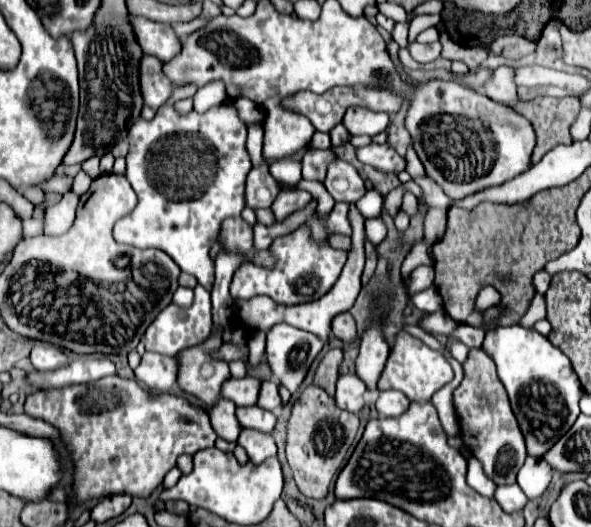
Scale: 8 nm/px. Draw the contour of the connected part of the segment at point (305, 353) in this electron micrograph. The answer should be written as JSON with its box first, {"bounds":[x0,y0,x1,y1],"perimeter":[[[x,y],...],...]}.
{"bounds":[266,324,322,394],"perimeter":[[[276,324],[266,338],[266,360],[272,374],[294,394],[312,360],[322,350],[322,340],[288,324]]]}

